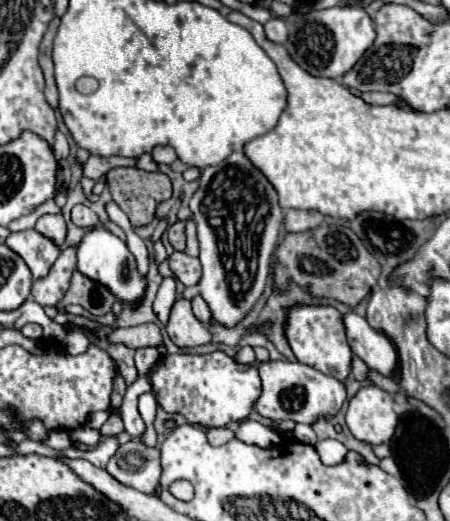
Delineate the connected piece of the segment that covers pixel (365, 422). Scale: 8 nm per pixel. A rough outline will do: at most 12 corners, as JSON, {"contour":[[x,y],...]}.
{"contour":[[374,384],[350,400],[346,424],[370,446],[398,424],[392,394]]}

